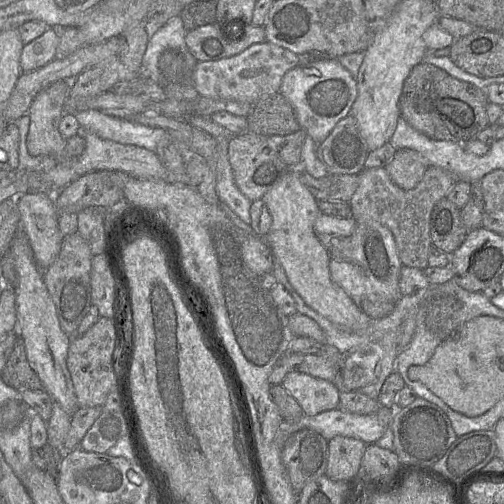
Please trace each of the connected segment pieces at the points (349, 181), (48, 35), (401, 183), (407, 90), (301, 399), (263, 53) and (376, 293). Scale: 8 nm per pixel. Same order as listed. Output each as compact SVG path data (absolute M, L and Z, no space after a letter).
M300 169L300 176L301 182L317 201L343 201L349 203L359 184L359 175L357 174L335 174L316 179Z
M50 27L38 38L24 45L20 57L20 67L22 73L32 72L37 70L55 59L58 53L58 45L60 41L59 28L65 27Z
M412 149L396 150L385 169L391 181L403 190L414 189L429 167L425 157Z
M432 64L416 65L406 78L399 100L400 117L411 127L435 141L466 143L490 125L485 90L452 77Z
M292 371L280 385L295 398L304 415L314 416L339 407L340 391L332 382Z
M269 42L255 43L235 56L215 61L198 61L195 70L195 87L202 96L255 105L262 98L280 92L284 75L299 65L298 54Z
M356 223L350 237L333 239L330 248L329 269L332 281L354 301L368 298L371 301L395 302L400 298L399 274L403 267L399 259L393 234L378 223Z

